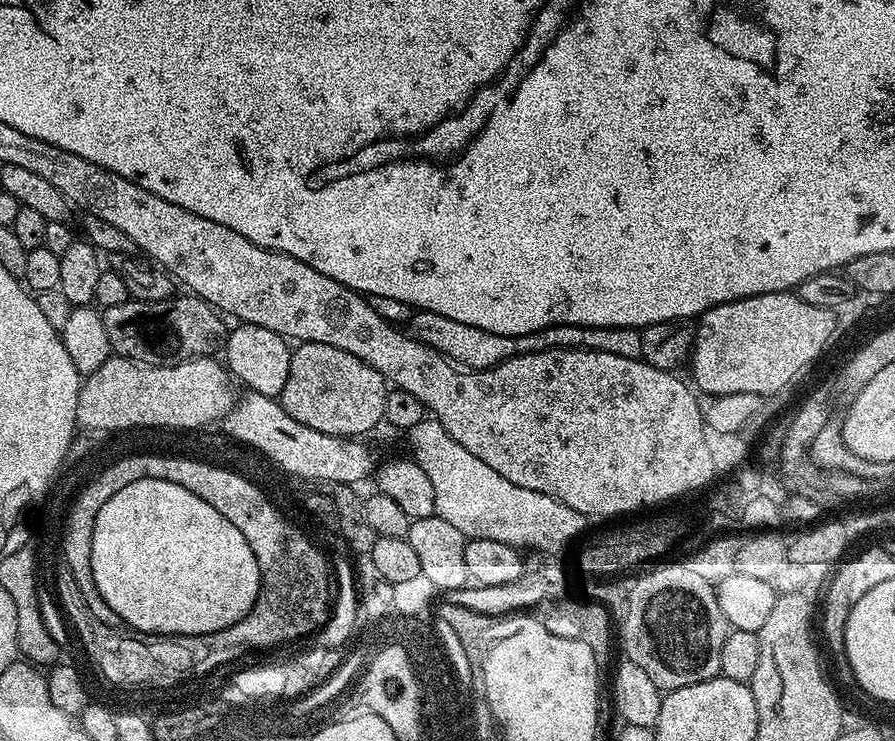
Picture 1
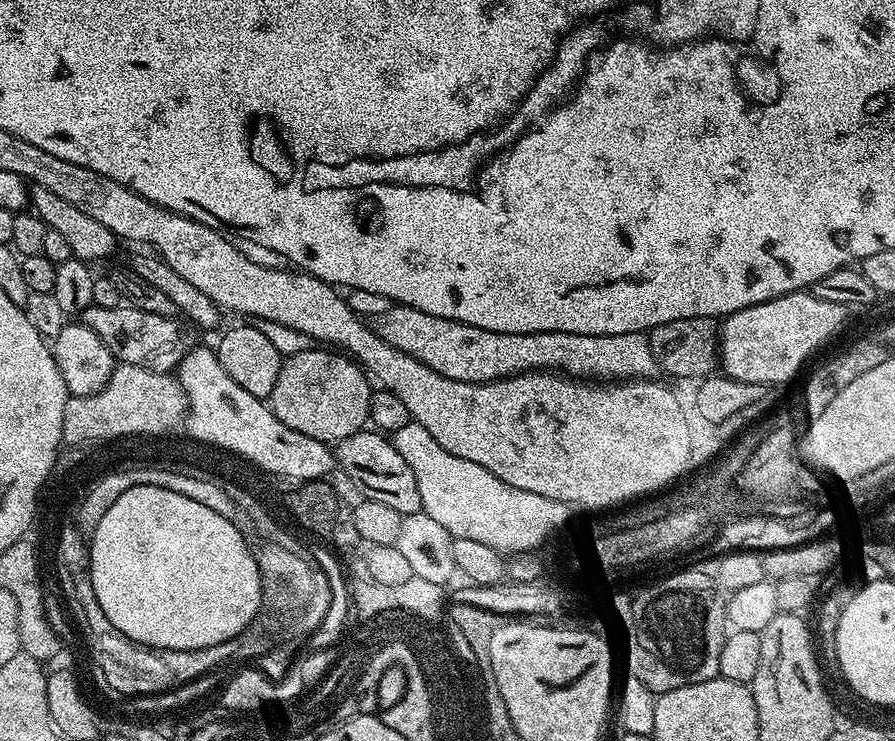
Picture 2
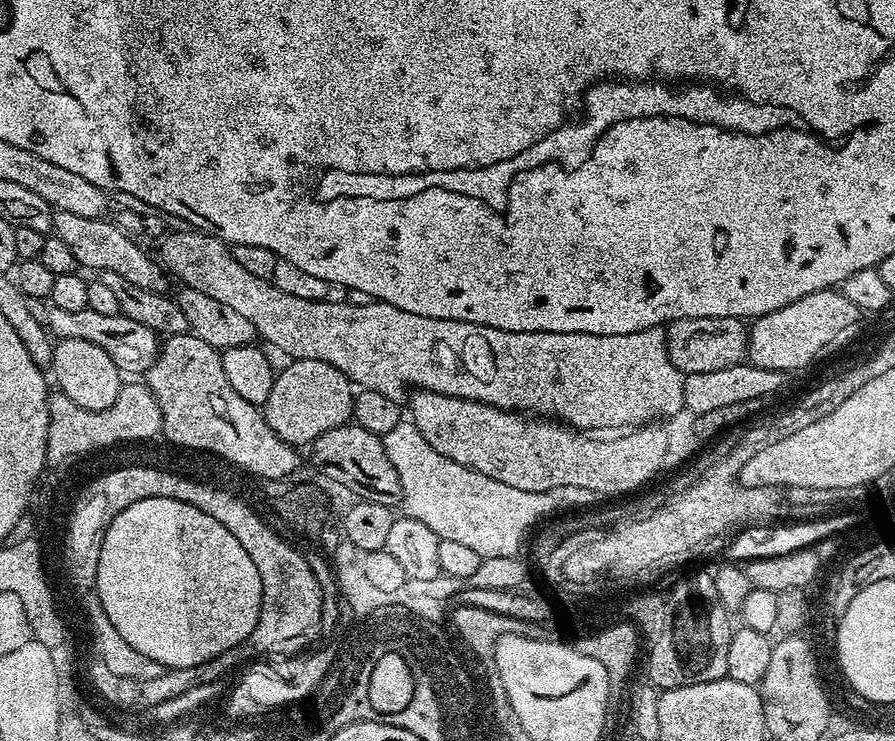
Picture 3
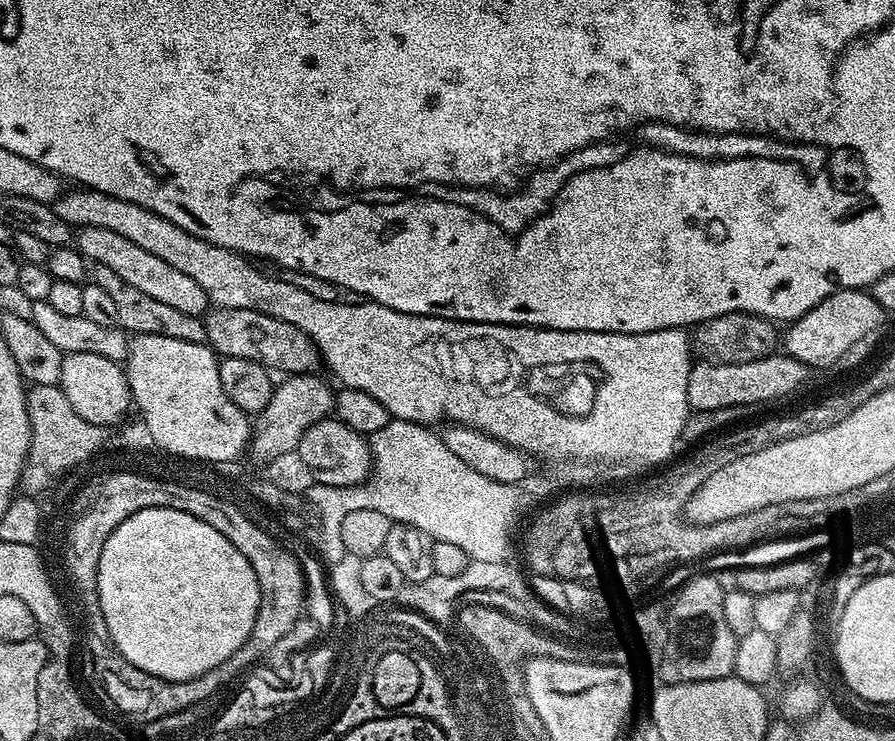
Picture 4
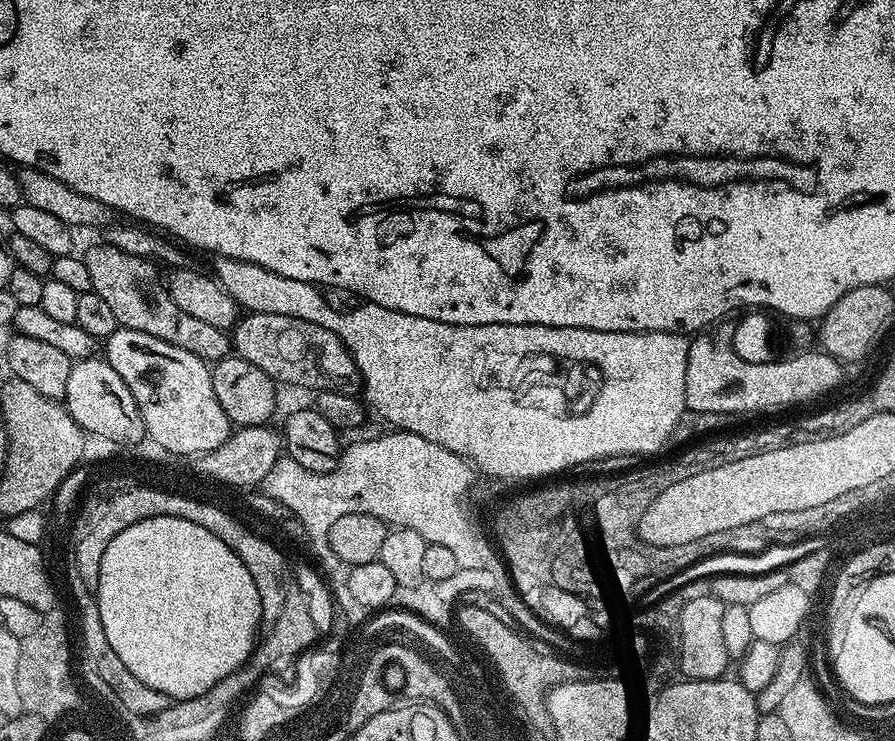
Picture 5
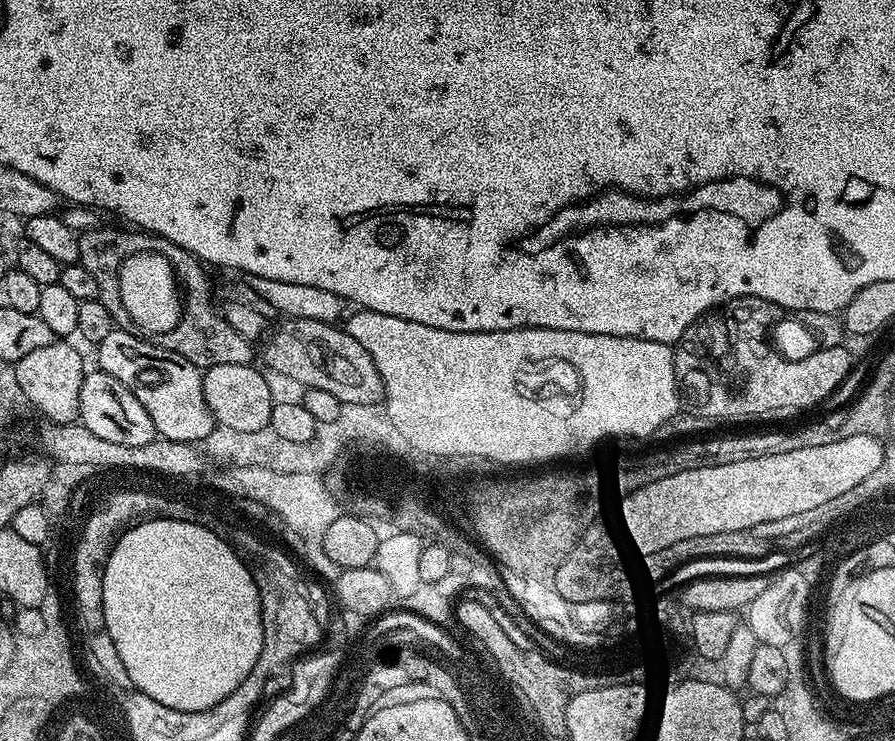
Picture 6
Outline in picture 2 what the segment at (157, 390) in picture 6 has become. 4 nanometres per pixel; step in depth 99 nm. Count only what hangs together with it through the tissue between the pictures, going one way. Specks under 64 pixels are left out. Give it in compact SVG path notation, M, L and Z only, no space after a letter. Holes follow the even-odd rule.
M193 346L189 348L188 353L180 359L178 379L180 387L187 389L192 399L194 407L191 415L191 429L196 436L227 445L232 450L247 453L266 468L276 469L276 472L291 473L292 476L314 476L328 468L329 457L333 453L329 445L318 442L314 438L306 438L306 434L298 434L298 430L290 430L290 426L278 422L278 418L274 418L272 409L265 401L242 390L242 386L238 386L238 382L234 382L234 378L230 378L230 374L226 374L226 370L222 370L216 353L211 347Z

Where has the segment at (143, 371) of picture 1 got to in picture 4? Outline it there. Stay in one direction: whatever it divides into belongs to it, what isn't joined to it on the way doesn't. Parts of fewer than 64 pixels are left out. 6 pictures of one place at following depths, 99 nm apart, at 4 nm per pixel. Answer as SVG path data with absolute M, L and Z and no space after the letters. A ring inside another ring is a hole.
M33 384L27 389L28 417L30 424L35 428L35 440L32 445L30 467L25 472L24 484L29 489L39 489L49 484L61 469L66 468L72 461L80 460L92 452L101 439L98 425L86 422L74 406L66 398L66 394L59 386L51 384L42 386Z

